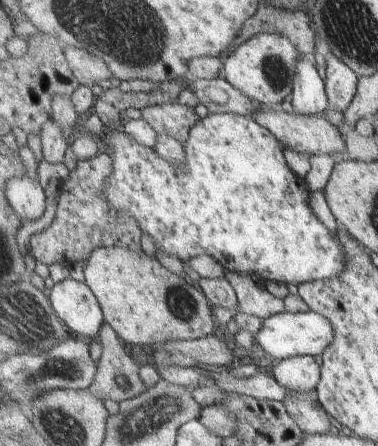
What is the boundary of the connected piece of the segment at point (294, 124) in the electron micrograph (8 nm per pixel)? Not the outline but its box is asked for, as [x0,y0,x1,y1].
[252,106,347,156]

